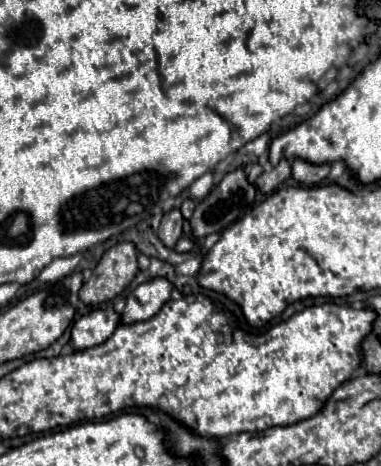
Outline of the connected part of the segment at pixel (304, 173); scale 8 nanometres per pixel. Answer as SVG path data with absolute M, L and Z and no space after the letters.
M293 160L293 178L303 184L321 184L327 178L331 164L311 164L307 160Z

